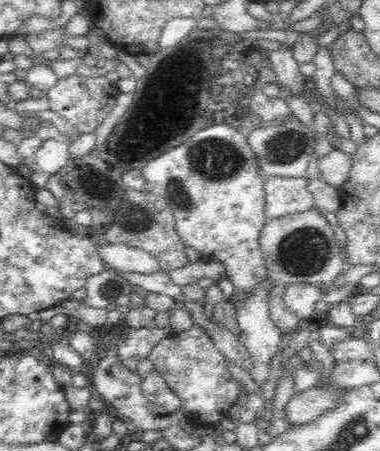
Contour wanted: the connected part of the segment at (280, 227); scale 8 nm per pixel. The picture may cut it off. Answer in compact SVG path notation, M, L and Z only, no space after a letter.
M317 209L288 214L265 223L259 236L259 247L266 262L268 278L274 284L268 296L270 317L282 335L292 333L303 321L285 307L282 299L285 288L295 282L330 286L346 269L342 250L332 226Z

